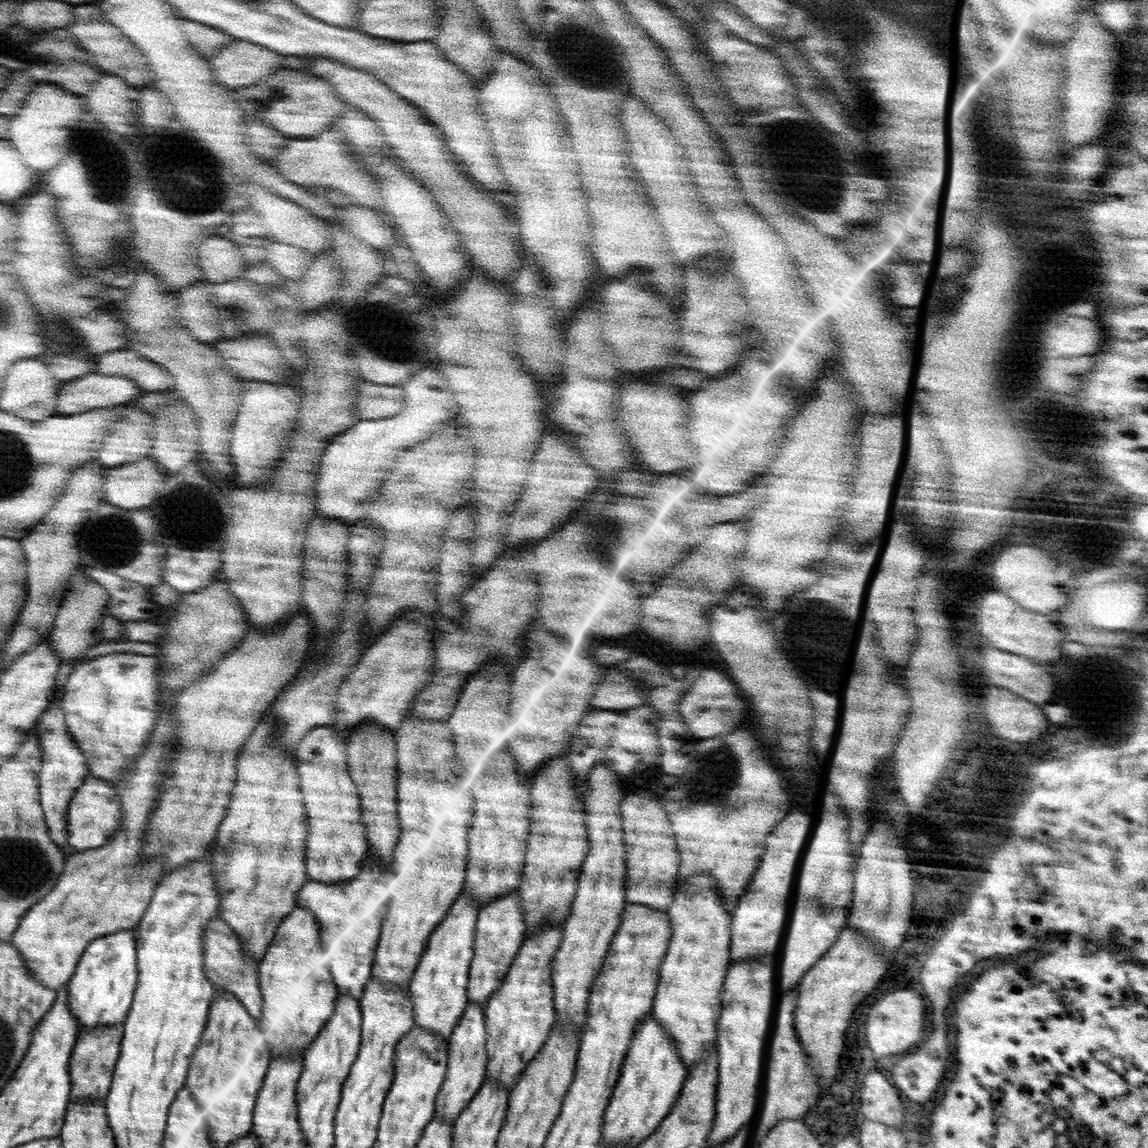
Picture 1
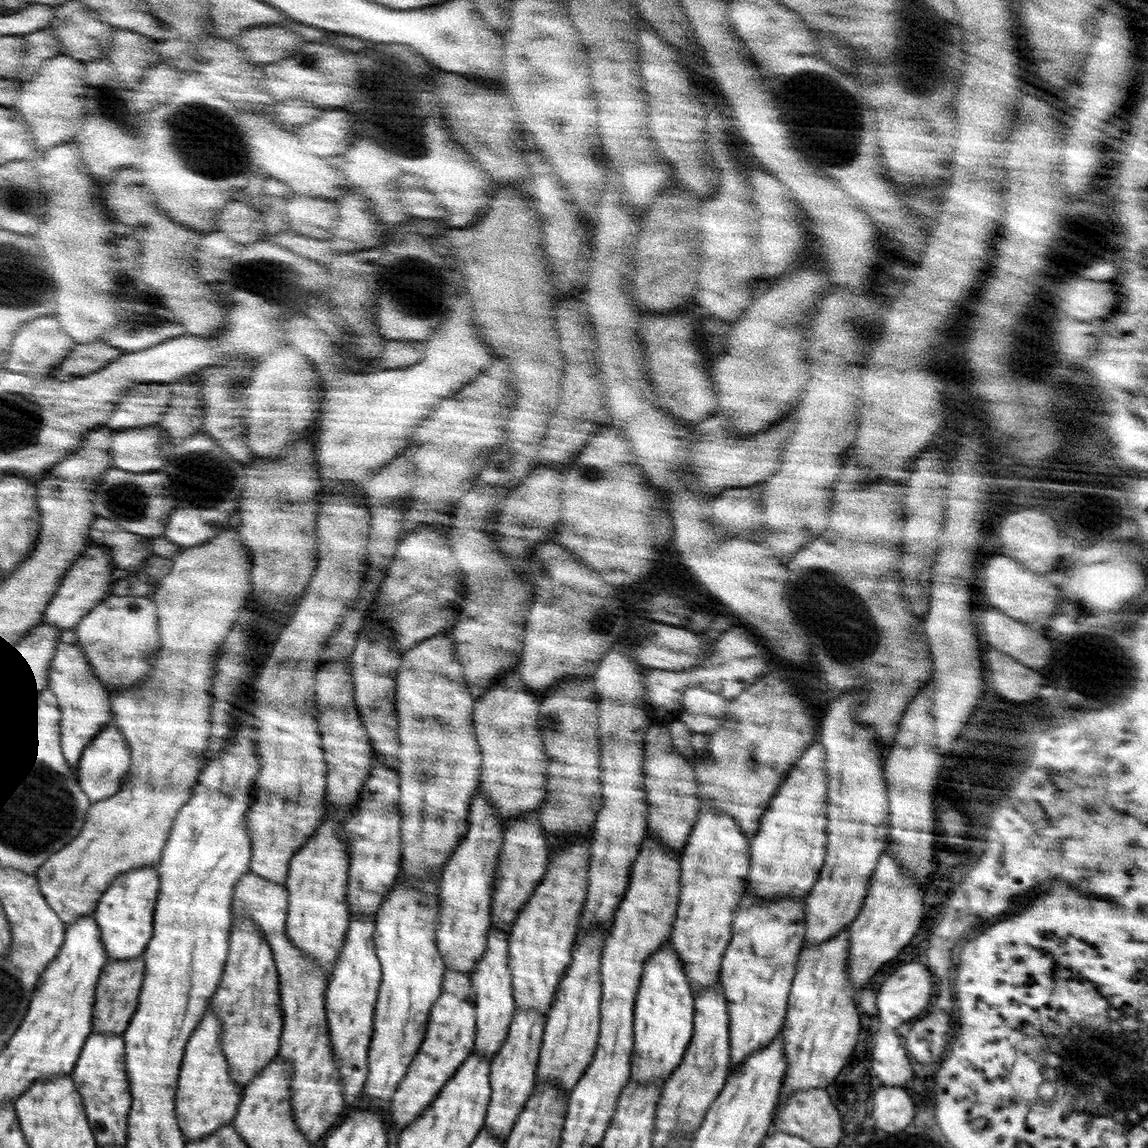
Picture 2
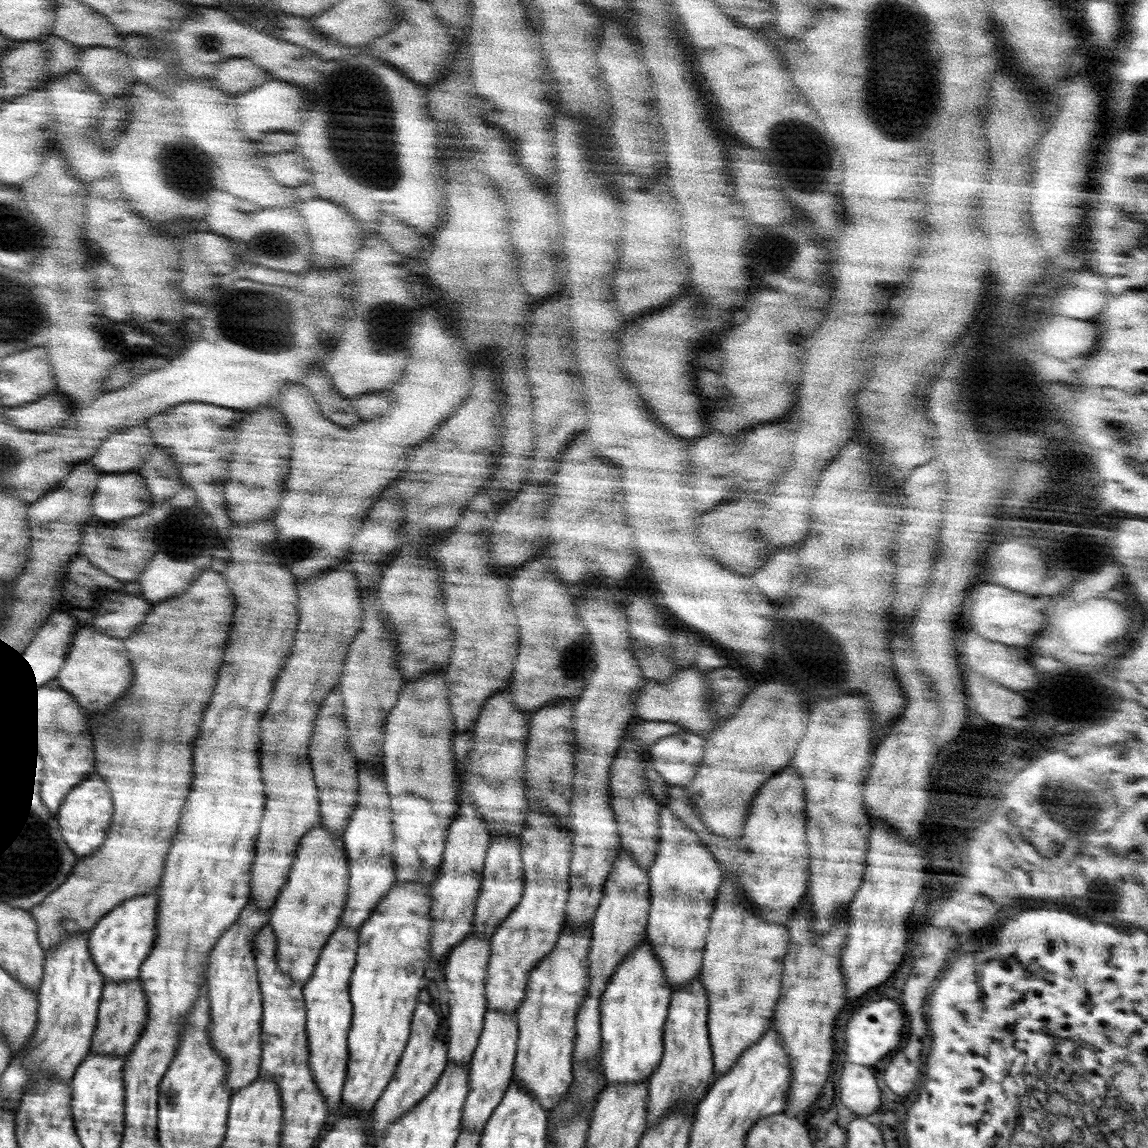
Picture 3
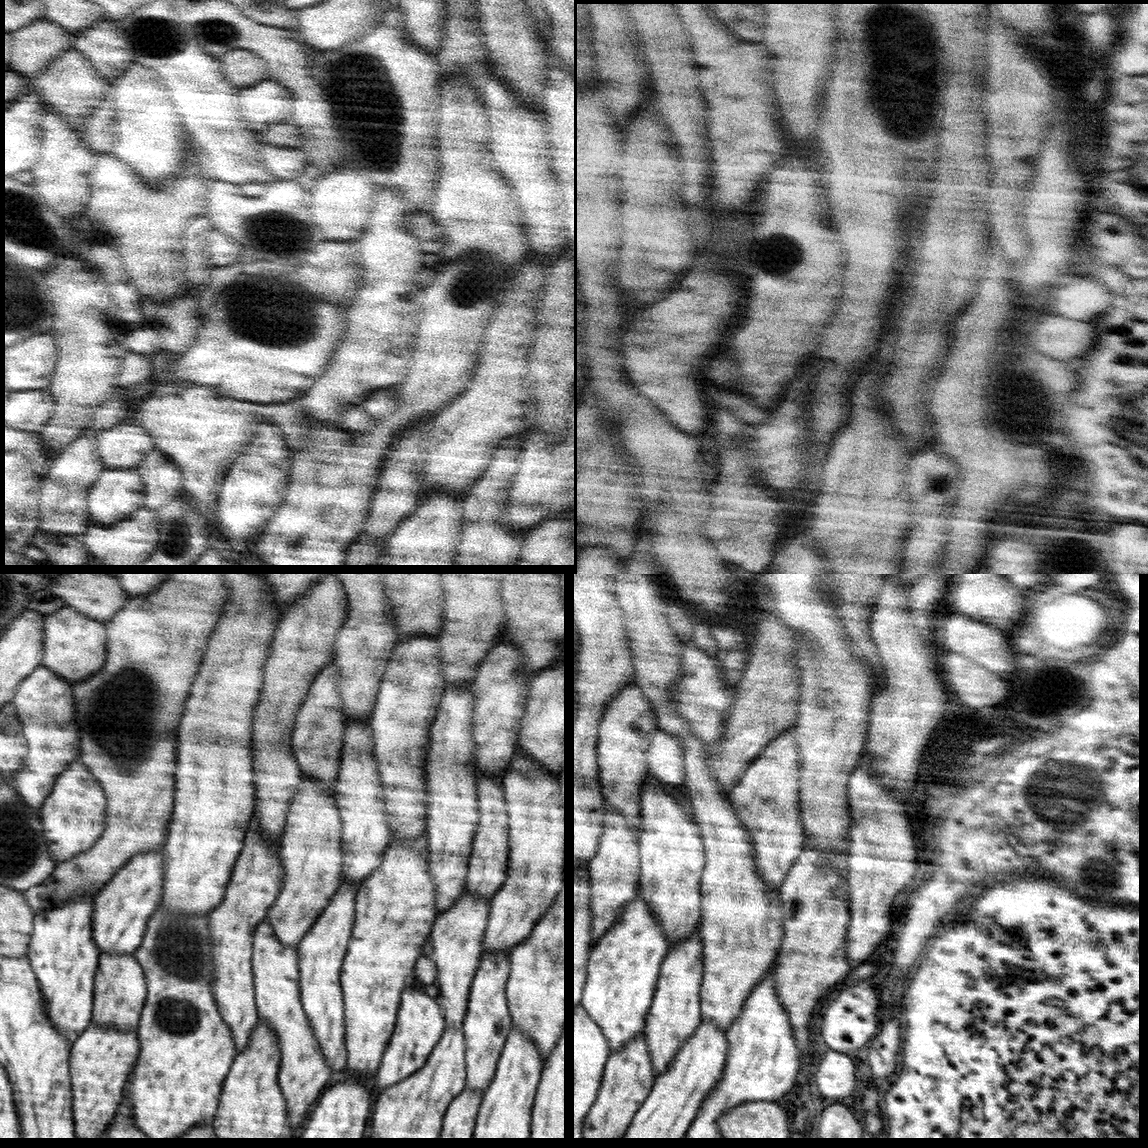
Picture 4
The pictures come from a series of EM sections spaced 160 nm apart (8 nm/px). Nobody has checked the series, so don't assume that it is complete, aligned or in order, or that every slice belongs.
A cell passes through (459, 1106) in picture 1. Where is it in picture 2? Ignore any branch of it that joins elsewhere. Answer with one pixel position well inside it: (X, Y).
(493, 981)

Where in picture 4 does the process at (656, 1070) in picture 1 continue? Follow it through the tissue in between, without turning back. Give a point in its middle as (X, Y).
(626, 966)

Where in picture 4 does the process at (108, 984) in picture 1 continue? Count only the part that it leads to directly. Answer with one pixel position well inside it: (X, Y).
(120, 914)

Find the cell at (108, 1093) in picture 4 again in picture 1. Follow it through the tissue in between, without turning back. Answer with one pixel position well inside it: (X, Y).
(89, 1145)

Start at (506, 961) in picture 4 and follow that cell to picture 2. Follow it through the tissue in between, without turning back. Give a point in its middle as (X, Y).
(514, 1072)

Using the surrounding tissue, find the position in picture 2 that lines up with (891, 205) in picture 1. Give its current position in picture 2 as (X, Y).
(902, 158)

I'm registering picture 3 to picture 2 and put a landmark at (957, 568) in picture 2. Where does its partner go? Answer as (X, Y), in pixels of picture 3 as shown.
(948, 603)

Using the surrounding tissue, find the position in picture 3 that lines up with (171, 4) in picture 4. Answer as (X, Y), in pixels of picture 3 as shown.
(166, 14)

